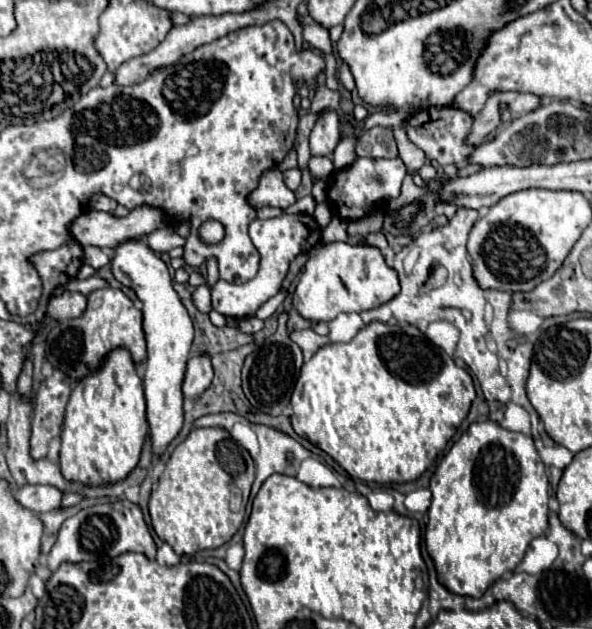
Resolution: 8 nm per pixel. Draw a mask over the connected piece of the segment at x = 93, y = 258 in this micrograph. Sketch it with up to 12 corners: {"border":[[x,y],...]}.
{"border":[[84,247],[84,263],[100,269],[110,257],[100,247]]}

